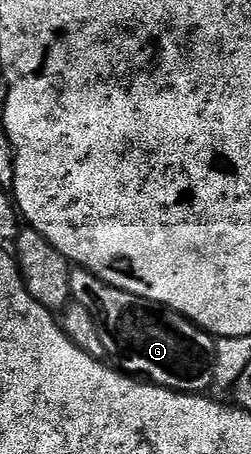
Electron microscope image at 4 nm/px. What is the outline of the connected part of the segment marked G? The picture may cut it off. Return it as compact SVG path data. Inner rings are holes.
M79 267L73 268L68 274L71 300L75 304L86 307L90 315L95 318L97 333L101 337L107 356L119 372L139 379L150 385L157 385L175 393L203 394L209 388L212 377L212 349L204 345L209 334L205 333L199 325L193 325L187 317L179 316L160 307L153 307L147 301L130 295L121 289L110 287L106 282L100 281L88 270Z

